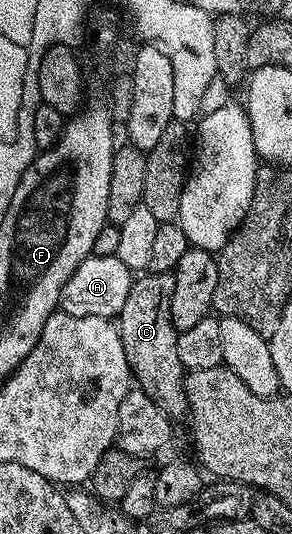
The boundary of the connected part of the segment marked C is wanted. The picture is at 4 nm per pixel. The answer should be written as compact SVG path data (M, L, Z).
M149 271L142 275L145 275L142 279L134 278L119 316L123 353L127 353L129 370L136 386L146 391L164 409L170 420L177 421L187 411L187 370L179 361L176 348L179 332L171 321L171 293L175 293L175 277L172 271Z

